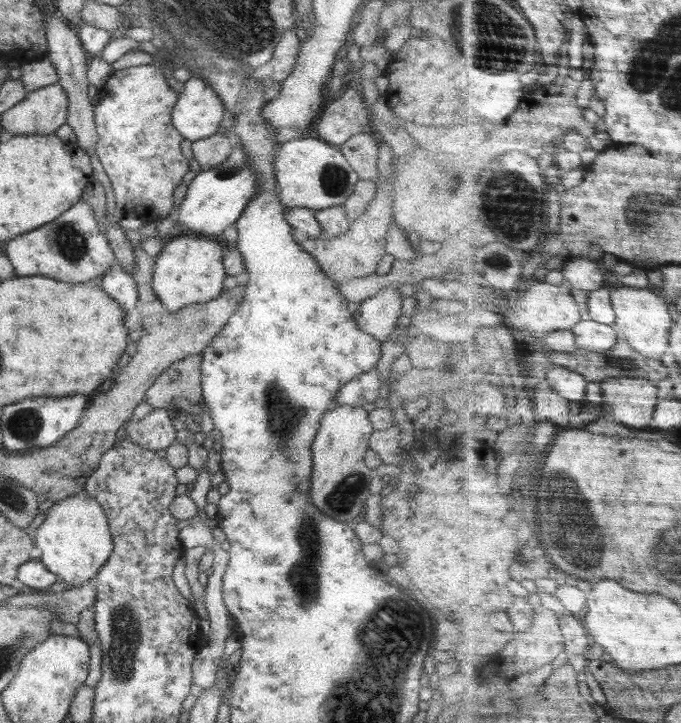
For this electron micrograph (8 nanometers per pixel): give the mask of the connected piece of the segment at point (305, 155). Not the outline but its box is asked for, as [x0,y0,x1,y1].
[272,138,359,212]

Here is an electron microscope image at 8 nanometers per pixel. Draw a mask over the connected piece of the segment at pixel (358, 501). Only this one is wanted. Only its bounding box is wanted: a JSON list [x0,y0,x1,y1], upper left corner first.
[310,406,374,523]

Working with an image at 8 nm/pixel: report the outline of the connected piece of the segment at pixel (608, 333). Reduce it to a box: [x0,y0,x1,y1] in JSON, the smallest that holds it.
[573,317,621,352]

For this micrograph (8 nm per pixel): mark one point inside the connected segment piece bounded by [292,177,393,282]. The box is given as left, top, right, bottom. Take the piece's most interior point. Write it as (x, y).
(355, 254)

